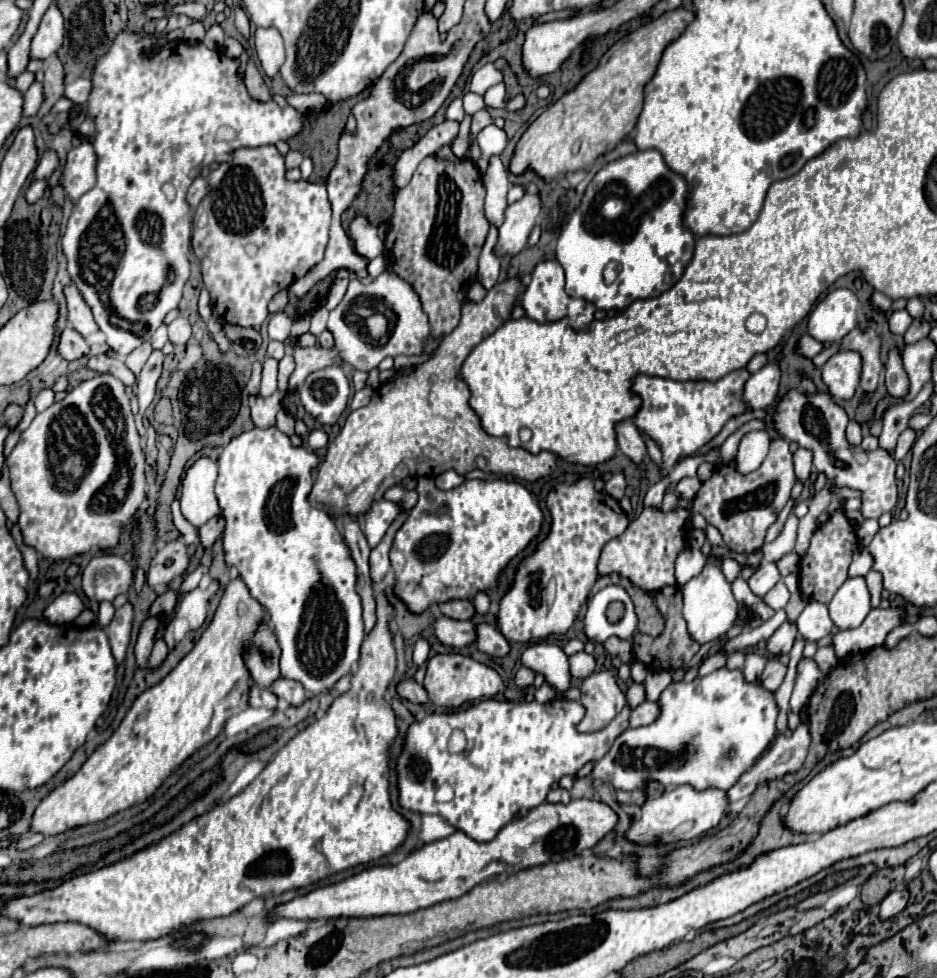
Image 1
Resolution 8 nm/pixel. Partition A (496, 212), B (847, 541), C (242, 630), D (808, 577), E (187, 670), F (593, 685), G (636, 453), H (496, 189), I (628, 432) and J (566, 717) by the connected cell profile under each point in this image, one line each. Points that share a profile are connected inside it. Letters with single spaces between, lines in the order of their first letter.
A H
B D
C E
F
G I
J

